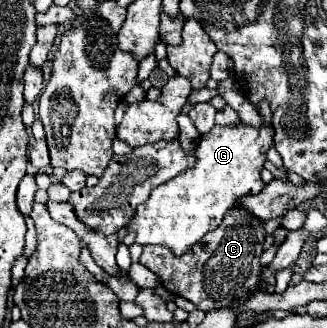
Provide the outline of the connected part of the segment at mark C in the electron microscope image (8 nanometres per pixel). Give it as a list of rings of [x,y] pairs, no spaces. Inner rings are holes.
[[[233,207],[219,225],[219,229],[207,233],[203,241],[195,243],[181,257],[175,257],[169,249],[163,249],[161,245],[147,245],[143,247],[141,263],[159,275],[167,291],[185,297],[201,311],[211,311],[257,287],[261,273],[259,257],[263,253],[263,241],[263,221],[255,221],[255,217],[247,217],[247,213],[239,213],[239,209]]]

